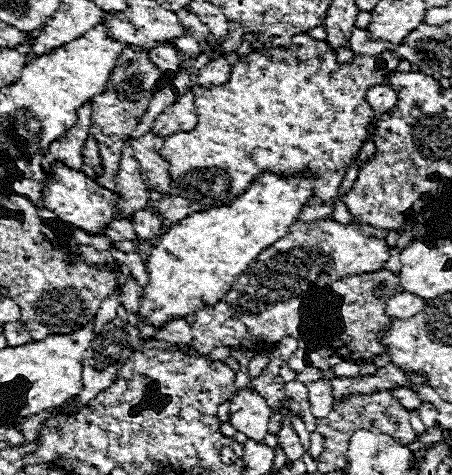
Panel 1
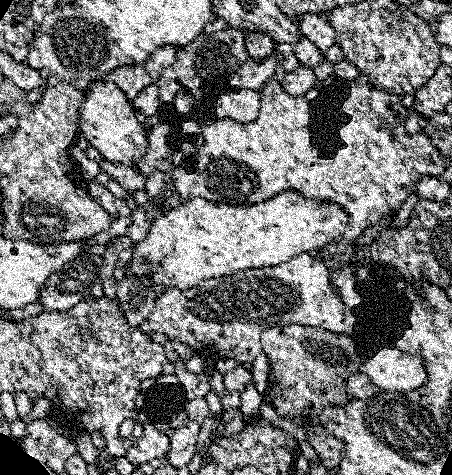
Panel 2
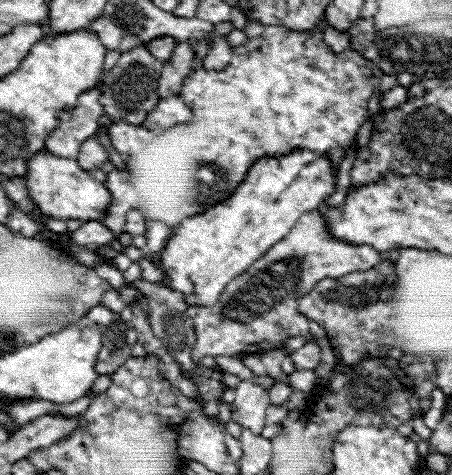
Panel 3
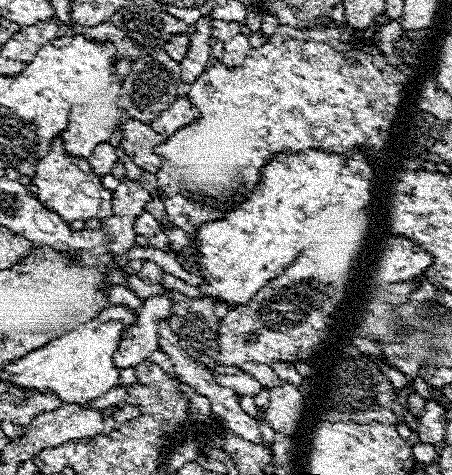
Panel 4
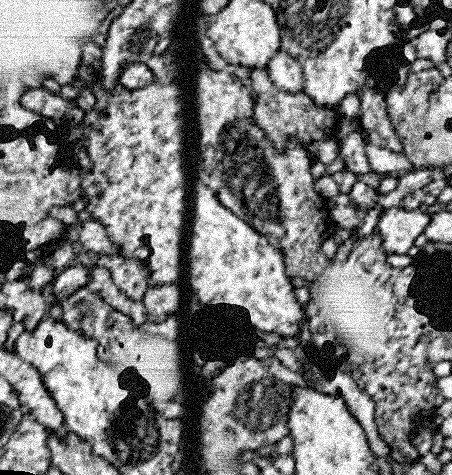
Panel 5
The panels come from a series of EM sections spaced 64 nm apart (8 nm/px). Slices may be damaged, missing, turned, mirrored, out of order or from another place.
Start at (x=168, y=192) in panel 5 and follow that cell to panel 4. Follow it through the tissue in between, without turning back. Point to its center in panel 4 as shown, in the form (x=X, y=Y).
(x=306, y=89)

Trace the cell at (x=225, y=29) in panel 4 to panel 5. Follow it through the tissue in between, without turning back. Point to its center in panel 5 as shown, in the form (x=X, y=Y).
(x=27, y=303)

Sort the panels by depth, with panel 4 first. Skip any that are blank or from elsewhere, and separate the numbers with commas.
4, 3, 2, 1, 5

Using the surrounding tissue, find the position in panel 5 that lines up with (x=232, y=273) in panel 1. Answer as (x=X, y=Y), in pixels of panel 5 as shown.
(x=247, y=234)

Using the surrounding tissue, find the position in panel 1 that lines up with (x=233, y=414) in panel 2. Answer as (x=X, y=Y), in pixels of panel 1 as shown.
(x=316, y=390)

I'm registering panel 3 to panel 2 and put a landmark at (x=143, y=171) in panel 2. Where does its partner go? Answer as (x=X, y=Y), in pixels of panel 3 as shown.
(x=122, y=218)

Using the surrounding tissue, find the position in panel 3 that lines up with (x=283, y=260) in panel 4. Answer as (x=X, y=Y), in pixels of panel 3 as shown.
(x=254, y=253)

